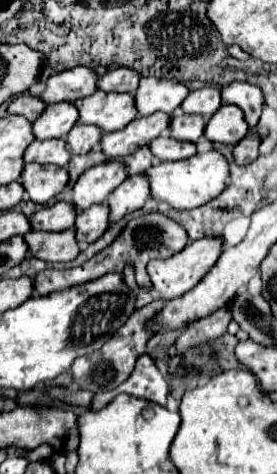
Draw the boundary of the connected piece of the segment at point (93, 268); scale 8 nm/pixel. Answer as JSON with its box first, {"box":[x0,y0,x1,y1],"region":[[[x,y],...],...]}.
{"box":[34,213,188,295],"region":[[[148,213],[148,215],[132,219],[110,247],[106,247],[104,251],[94,255],[84,265],[74,267],[74,269],[46,269],[46,271],[40,271],[34,279],[34,289],[36,289],[38,295],[48,295],[52,291],[60,291],[60,289],[68,289],[72,285],[82,285],[82,283],[94,281],[96,277],[104,277],[104,273],[114,271],[114,273],[124,275],[126,263],[134,265],[136,283],[142,285],[142,287],[150,287],[150,279],[148,279],[148,273],[146,273],[146,263],[152,261],[152,259],[172,257],[178,251],[182,251],[186,243],[188,243],[188,235],[176,221],[172,221],[164,215],[158,215],[158,213]]]}

